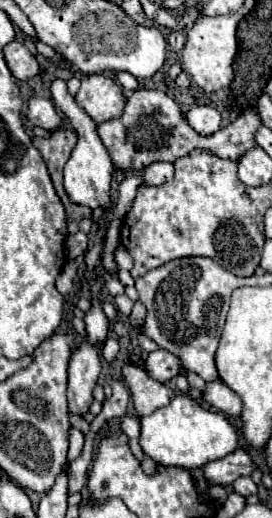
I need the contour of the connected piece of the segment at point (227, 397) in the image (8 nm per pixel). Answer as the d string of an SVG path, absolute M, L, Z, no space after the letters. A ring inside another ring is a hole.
M213 381L207 385L207 403L213 409L223 411L228 418L237 419L241 416L241 398L223 381Z

